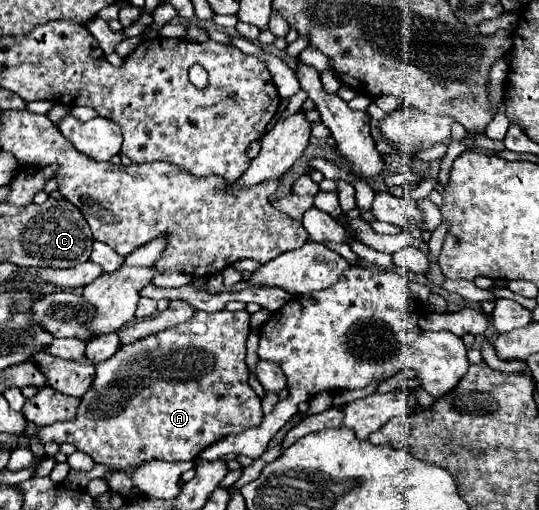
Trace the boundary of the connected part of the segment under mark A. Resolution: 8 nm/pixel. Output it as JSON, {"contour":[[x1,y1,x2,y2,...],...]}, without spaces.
{"contour":[[245,310,197,312,191,320,179,326,141,338,129,346,121,346,113,358,95,366,95,380,87,394,81,396,77,418,43,426,37,430,35,438,41,444,69,442,77,450,89,454,97,464,131,474,137,466,151,460,195,460,213,442,259,426,263,418,261,400,247,384,249,368,245,362,245,342,249,336,249,318,251,316]]}

